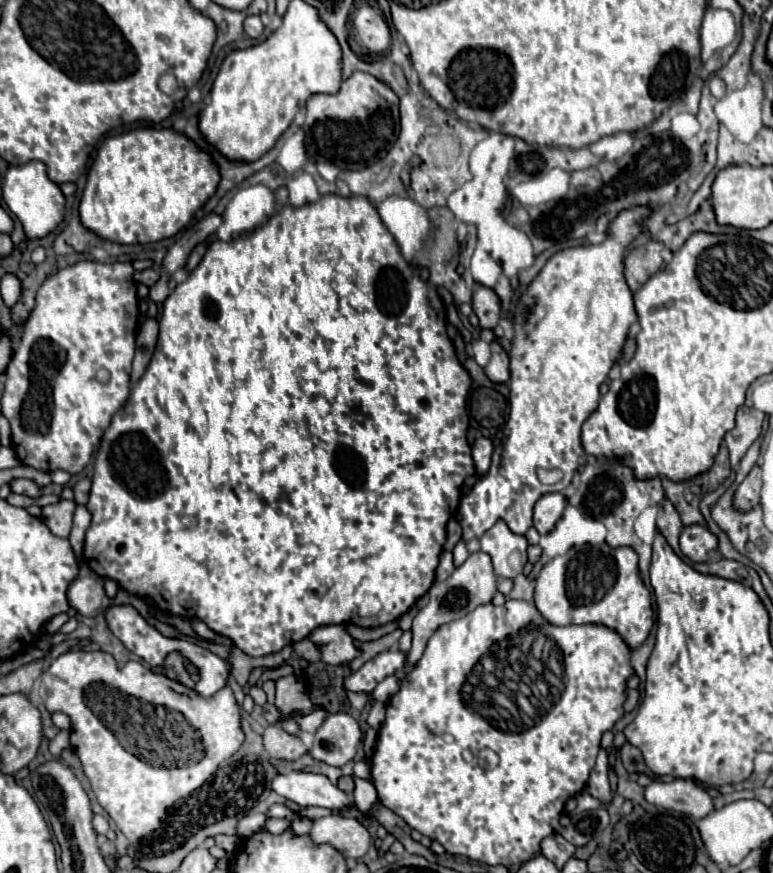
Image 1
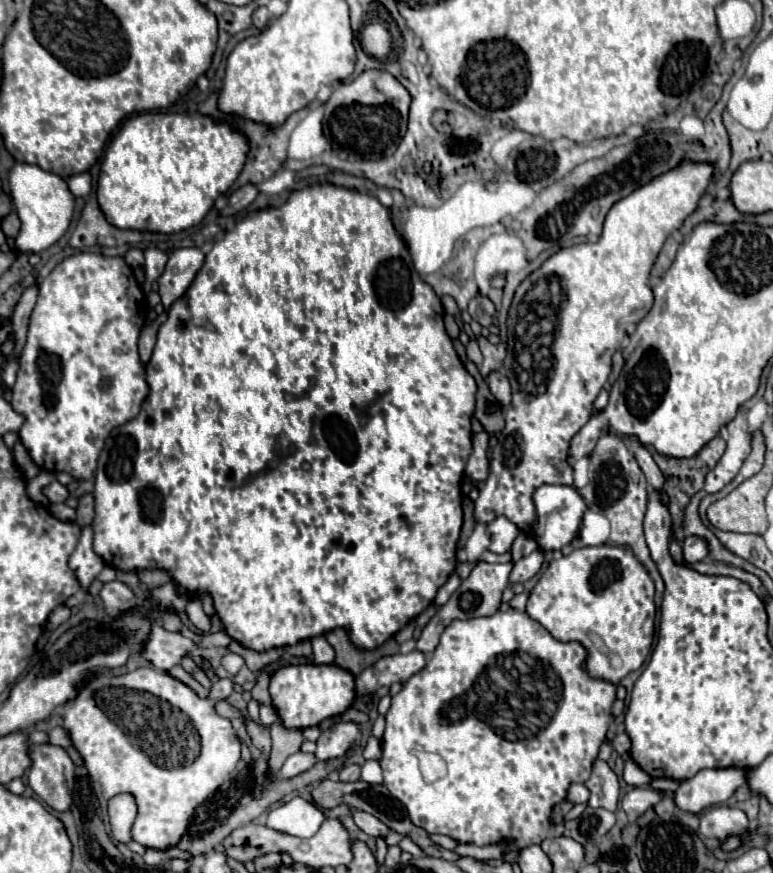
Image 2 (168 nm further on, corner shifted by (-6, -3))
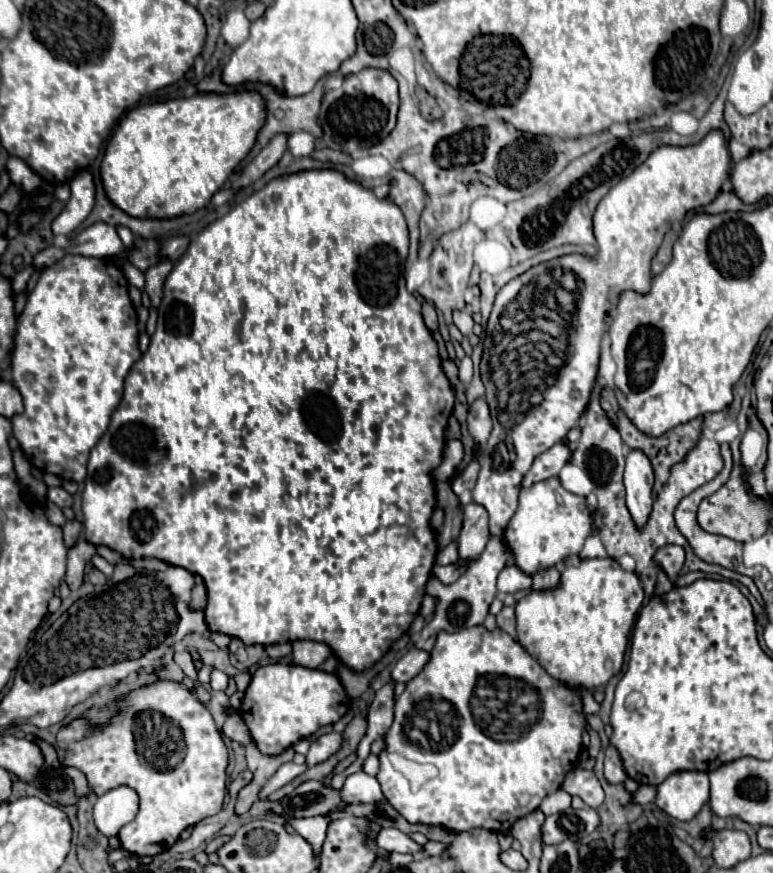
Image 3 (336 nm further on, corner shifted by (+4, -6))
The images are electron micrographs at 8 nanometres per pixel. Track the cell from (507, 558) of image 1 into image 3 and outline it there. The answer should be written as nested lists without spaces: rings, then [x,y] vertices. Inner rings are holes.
[[[465,504],[463,506],[463,530],[457,540],[459,544],[459,558],[461,560],[477,560],[487,542],[489,542],[489,516],[487,510],[479,504]]]

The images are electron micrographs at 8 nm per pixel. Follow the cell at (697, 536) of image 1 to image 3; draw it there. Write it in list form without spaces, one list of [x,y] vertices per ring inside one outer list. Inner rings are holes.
[[[667,546],[655,554],[655,560],[667,572],[671,582],[675,582],[683,568],[683,562],[685,562],[685,550],[681,546]]]

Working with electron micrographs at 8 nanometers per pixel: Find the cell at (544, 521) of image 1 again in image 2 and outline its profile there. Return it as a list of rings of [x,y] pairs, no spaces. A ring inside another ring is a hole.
[[[541,485],[533,493],[533,503],[535,503],[535,523],[531,531],[543,551],[563,549],[573,541],[573,537],[579,535],[579,527],[583,521],[583,513],[587,511],[587,505],[577,489],[569,485]]]

